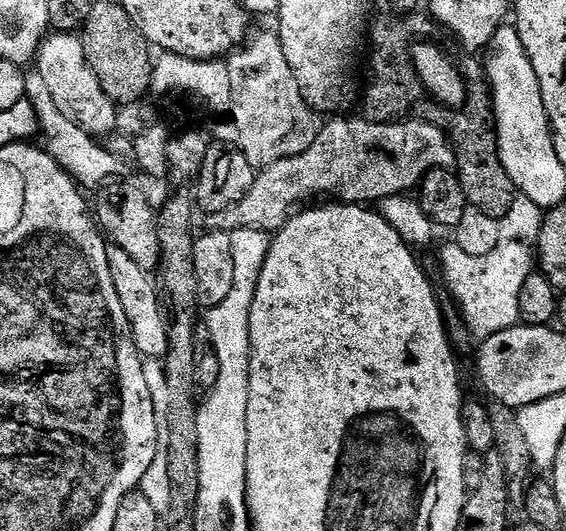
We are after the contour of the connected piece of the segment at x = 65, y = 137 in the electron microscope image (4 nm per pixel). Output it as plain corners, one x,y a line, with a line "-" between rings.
38,79
28,80
26,100
33,103
39,116
39,133
44,137
45,148
51,158
71,176
72,181
80,186
99,185
110,177
115,177
122,171
124,163
118,156
110,153
98,140
92,139
83,130
78,129
53,103
49,91
45,91
45,83

